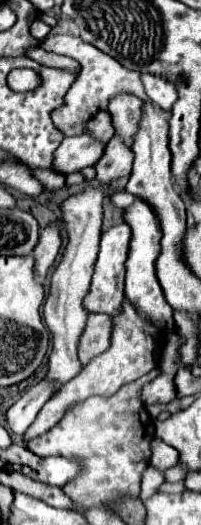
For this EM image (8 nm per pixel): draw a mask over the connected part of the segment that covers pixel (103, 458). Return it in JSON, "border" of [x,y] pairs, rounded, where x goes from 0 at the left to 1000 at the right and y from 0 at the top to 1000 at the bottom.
{"border":[[[786,703],[746,707],[667,730],[617,733],[557,756],[438,756],[428,764],[358,771],[269,817],[149,840],[139,855],[199,870],[408,870],[408,909],[343,916],[308,933],[418,970],[458,962],[537,962],[587,943],[697,939],[697,909],[746,878],[746,840],[766,836],[766,806],[726,775],[687,764],[687,745],[726,726],[766,722],[776,714]]]}

